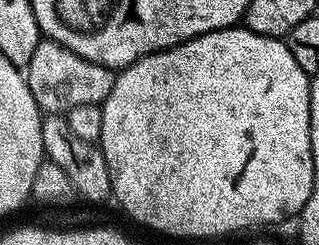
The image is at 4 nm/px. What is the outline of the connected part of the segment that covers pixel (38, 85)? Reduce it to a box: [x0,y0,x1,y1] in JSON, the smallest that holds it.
[26,39,116,115]

